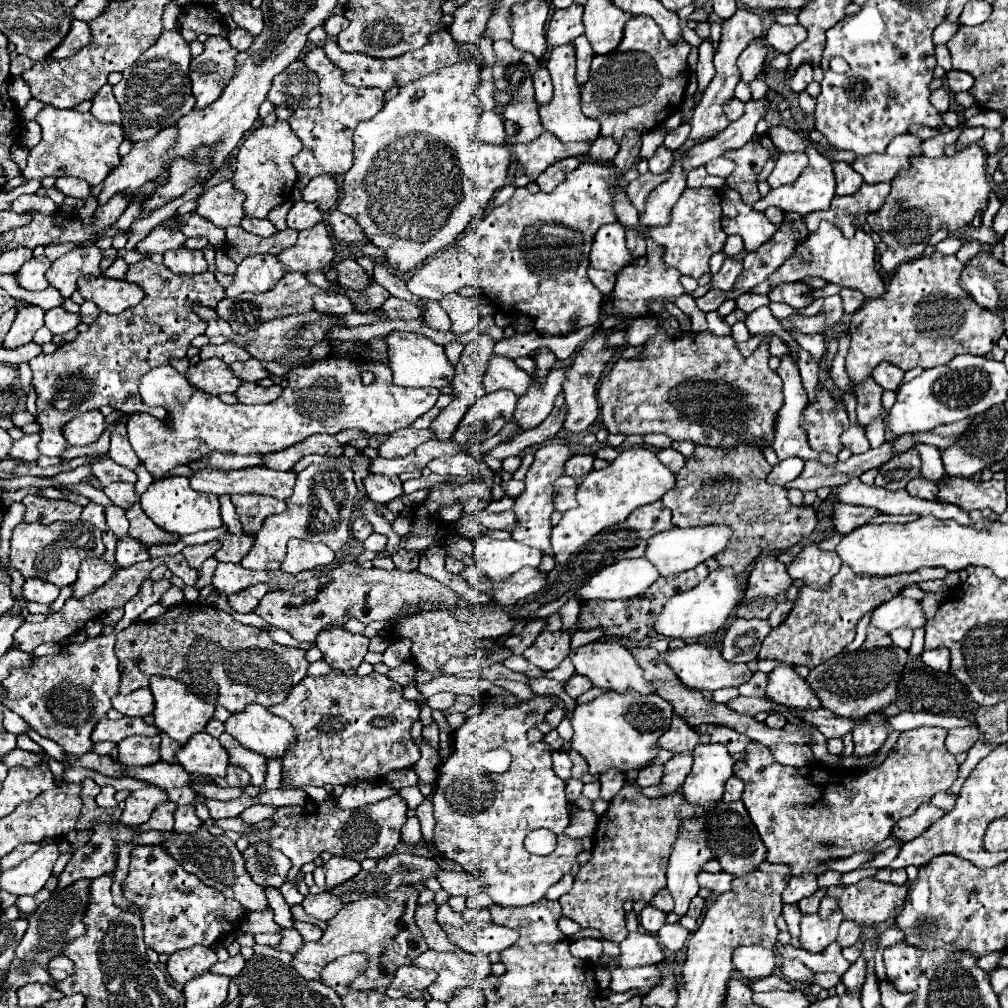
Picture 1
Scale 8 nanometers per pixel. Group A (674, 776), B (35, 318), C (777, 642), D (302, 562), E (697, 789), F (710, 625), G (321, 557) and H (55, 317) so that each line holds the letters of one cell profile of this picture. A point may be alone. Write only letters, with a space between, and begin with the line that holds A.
A
B
C
D G
E
F
H

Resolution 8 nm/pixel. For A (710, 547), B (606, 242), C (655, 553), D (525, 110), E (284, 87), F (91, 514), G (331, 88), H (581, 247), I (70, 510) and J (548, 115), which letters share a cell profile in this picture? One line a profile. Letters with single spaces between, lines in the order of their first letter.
A C
B
D
E
F
G
H
I
J

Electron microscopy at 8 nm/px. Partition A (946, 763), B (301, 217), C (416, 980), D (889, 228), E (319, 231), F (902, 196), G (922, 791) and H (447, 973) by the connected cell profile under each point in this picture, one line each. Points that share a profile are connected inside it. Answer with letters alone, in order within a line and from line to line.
A G
B
C
D F
E
H

